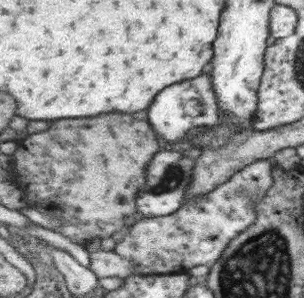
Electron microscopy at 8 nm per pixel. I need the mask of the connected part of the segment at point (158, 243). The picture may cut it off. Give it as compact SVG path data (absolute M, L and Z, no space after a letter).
M273 159L259 160L249 164L246 168L235 172L224 186L219 186L208 196L187 199L176 213L169 216L155 218L143 216L141 220L128 226L124 240L115 246L117 254L138 262L140 270L137 270L136 274L141 272L141 275L181 274L195 268L195 266L201 266L201 264L212 267L224 256L224 250L228 249L231 242L247 231L258 219L256 202L265 198L274 186L273 164L275 164Z

